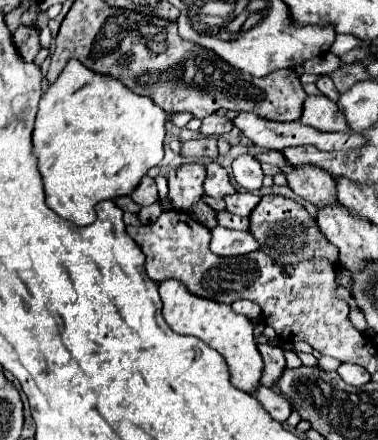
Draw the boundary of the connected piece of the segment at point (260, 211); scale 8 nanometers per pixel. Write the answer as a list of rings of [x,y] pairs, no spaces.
[[[264,195],[250,215],[248,231],[254,235],[254,239],[258,239],[260,251],[266,251],[266,255],[276,259],[276,263],[294,265],[300,261],[310,261],[310,259],[322,257],[322,259],[328,259],[330,263],[338,265],[338,247],[334,247],[322,235],[314,217],[308,215],[308,211],[294,199],[288,199],[282,195]]]

